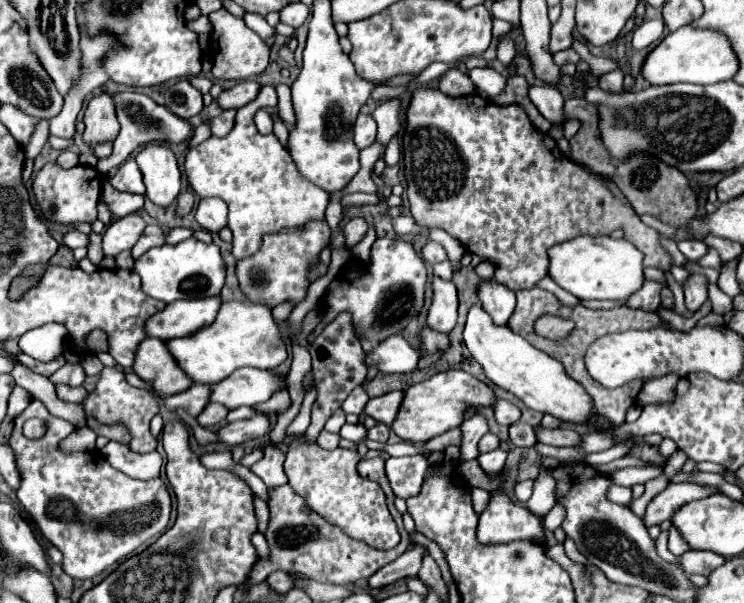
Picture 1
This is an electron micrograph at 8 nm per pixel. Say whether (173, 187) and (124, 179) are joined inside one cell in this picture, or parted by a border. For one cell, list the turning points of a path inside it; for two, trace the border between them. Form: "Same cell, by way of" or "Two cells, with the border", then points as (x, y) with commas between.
Two cells, with the border (135, 159), (136, 163), (138, 163), (140, 171), (142, 172), (142, 177), (146, 188), (145, 196)

